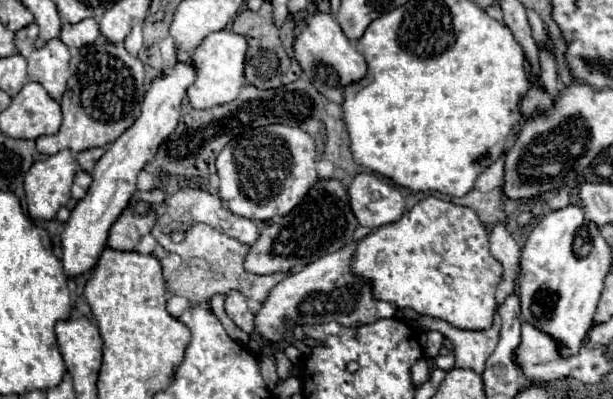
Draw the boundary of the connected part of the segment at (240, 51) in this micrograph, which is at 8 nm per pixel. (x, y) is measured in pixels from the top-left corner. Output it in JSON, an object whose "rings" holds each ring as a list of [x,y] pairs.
{"rings":[[[218,30],[204,38],[204,42],[192,52],[190,64],[196,68],[196,80],[188,88],[188,102],[196,110],[214,108],[228,104],[238,98],[240,88],[244,86],[244,56],[246,56],[246,38],[230,30]]]}

